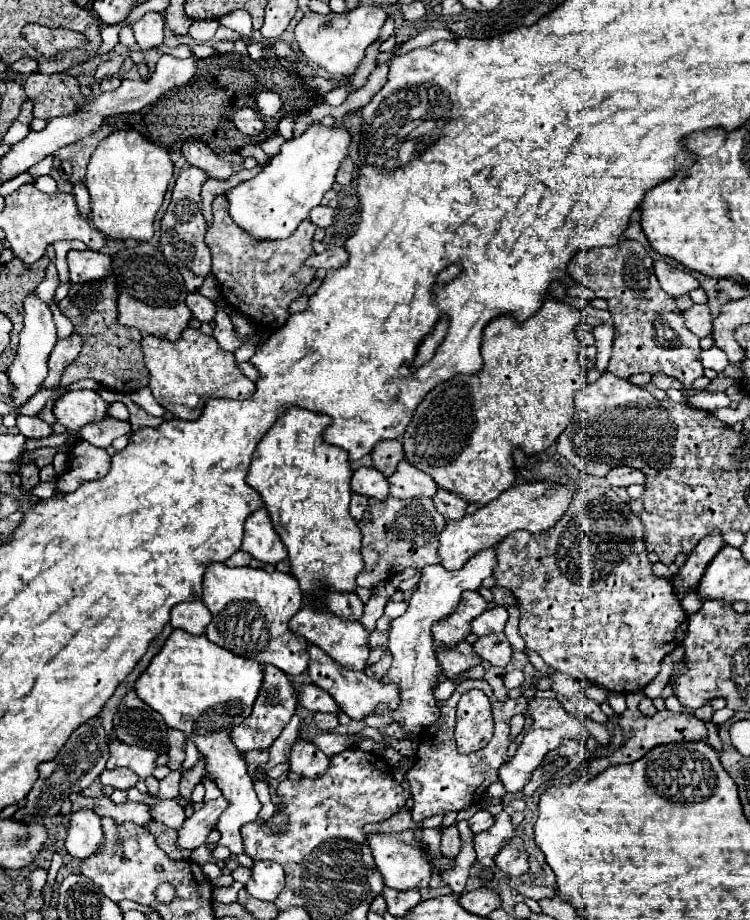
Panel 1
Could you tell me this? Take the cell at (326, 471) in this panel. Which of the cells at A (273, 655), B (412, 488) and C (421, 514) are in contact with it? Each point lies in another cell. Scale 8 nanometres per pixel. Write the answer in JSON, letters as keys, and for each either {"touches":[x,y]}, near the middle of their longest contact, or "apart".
{"A":{"touches":[298,586]},"B":"apart","C":{"touches":[361,553]}}

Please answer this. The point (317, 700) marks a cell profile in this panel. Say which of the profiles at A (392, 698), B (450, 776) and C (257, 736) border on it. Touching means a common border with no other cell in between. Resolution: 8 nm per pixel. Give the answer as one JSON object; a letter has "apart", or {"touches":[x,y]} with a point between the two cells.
{"A":{"touches":[328,694]},"B":"apart","C":{"touches":[296,696]}}

